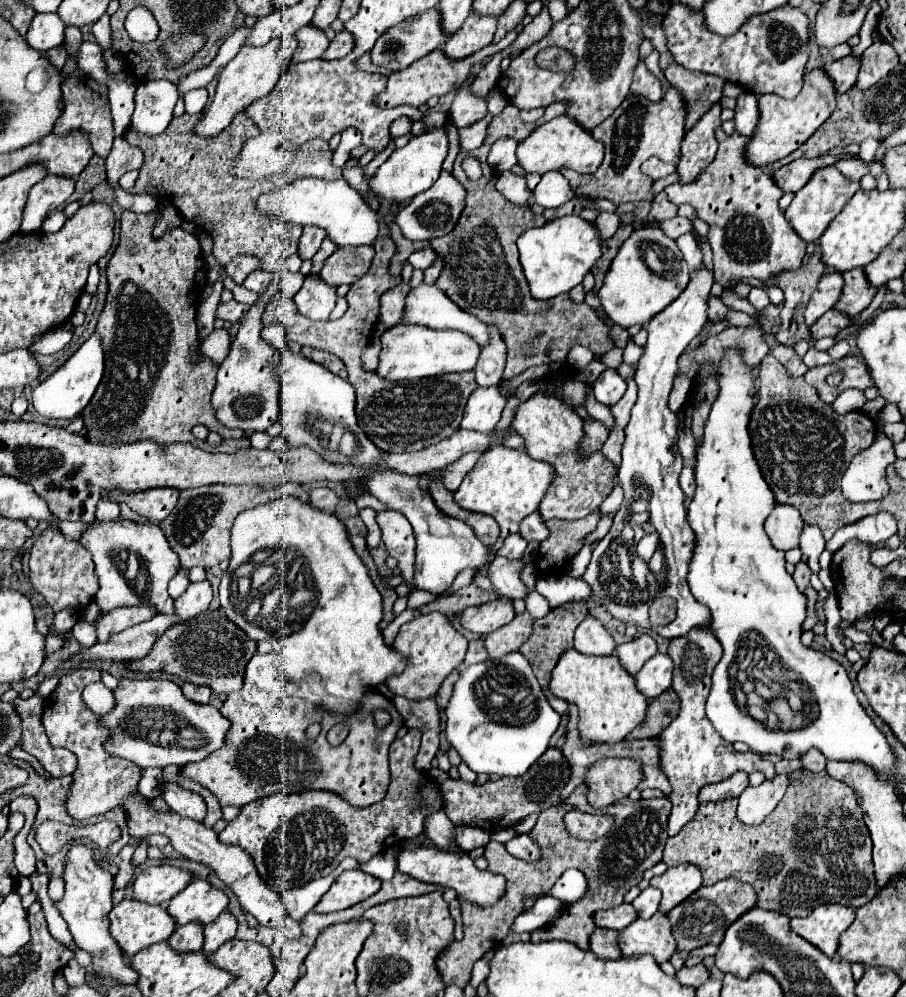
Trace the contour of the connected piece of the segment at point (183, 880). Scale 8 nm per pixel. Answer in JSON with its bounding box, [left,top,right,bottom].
[133,864,193,904]

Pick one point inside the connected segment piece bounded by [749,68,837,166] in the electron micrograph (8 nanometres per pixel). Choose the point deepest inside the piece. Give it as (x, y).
(784, 125)

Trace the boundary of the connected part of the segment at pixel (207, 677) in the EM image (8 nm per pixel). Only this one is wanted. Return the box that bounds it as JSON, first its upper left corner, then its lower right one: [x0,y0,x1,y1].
[131,610,257,694]

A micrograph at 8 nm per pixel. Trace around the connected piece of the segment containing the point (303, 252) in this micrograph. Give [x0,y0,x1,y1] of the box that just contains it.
[299,226,325,260]

